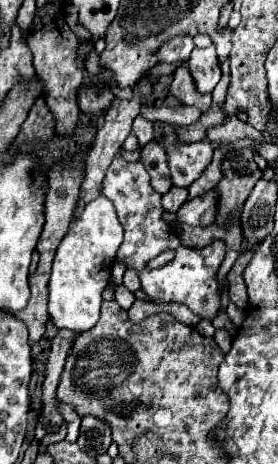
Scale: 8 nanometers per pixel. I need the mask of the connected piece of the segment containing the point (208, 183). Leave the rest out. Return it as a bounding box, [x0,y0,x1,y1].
[187,148,223,200]

